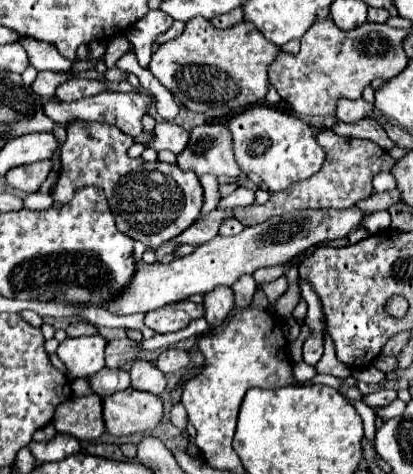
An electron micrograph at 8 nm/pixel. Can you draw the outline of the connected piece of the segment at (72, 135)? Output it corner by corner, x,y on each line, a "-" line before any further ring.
73,120
67,126
67,140
61,148
61,170
51,196
59,204
67,204
83,186
97,186
105,192
117,228
143,242
159,248
171,238
187,230
199,216
203,206
203,188
195,172
183,172
165,162
145,162
129,158
127,148
135,140
111,124

